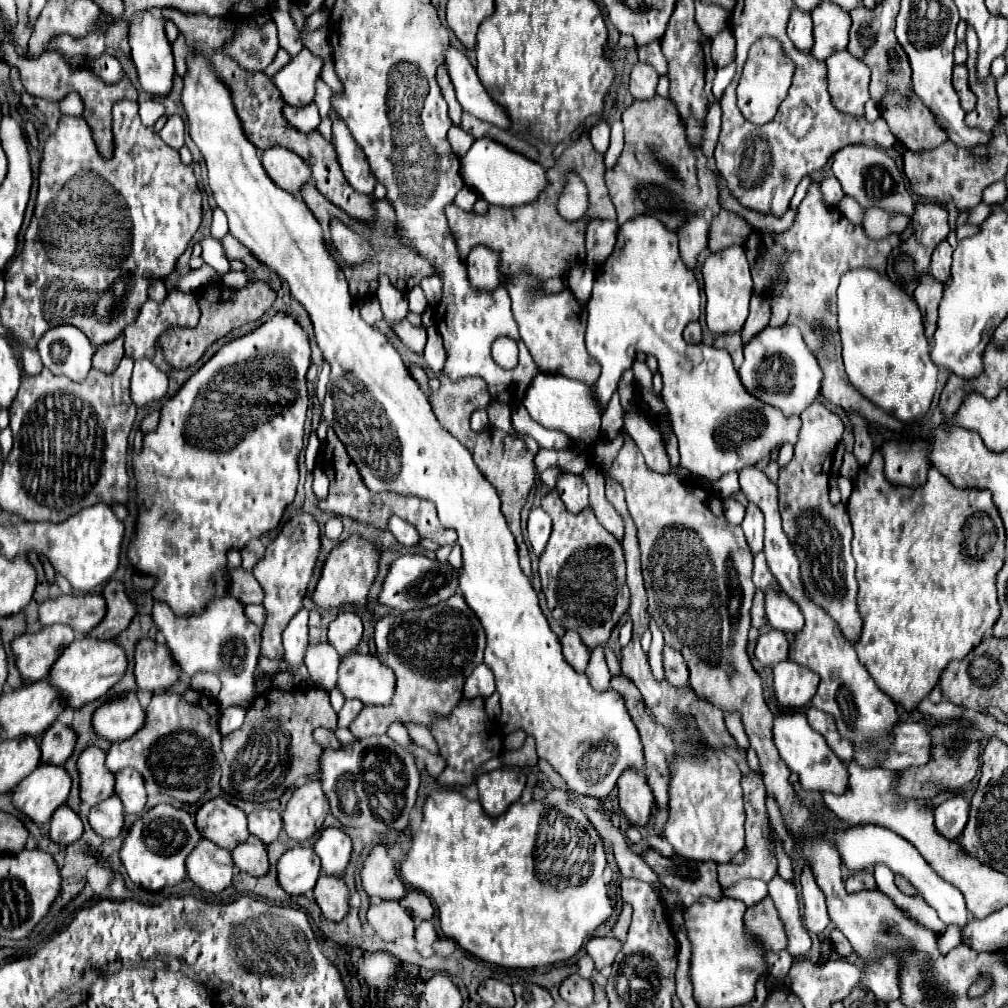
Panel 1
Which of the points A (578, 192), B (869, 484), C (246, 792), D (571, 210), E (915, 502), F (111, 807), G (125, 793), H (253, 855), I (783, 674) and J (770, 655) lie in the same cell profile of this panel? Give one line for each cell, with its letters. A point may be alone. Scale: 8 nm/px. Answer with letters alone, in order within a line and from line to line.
A D
B E
C
F
G
H
I
J

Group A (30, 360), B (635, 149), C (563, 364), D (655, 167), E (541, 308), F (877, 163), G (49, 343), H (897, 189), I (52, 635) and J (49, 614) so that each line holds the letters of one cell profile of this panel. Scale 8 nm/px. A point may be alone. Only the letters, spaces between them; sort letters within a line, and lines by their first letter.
A
B D
C E
F H
G
I
J

